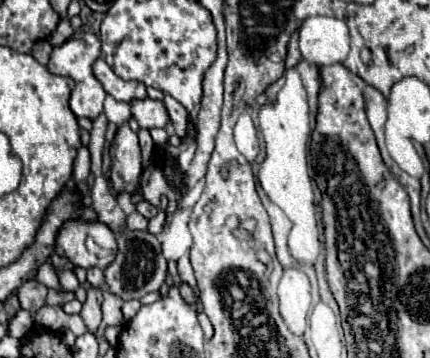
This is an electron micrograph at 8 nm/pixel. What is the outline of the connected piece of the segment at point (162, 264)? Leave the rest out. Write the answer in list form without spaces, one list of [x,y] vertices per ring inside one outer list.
[[[124,230],[118,234],[118,252],[114,262],[108,264],[104,270],[104,278],[108,284],[108,290],[122,300],[132,300],[132,298],[142,298],[148,292],[160,290],[168,274],[168,262],[162,256],[160,242],[154,234],[150,232],[132,232]]]

